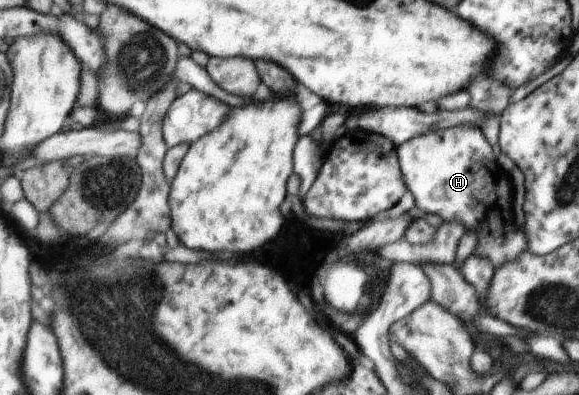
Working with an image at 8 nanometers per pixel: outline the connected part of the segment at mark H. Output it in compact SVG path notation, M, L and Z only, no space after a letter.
M468 124L450 128L427 130L414 135L397 147L400 172L414 197L415 206L423 214L438 215L442 220L455 220L464 225L466 230L477 234L477 243L473 254L485 256L490 264L498 269L508 261L516 260L527 249L527 237L522 229L514 224L512 215L512 185L507 171L500 169L493 158L491 146L477 126Z

